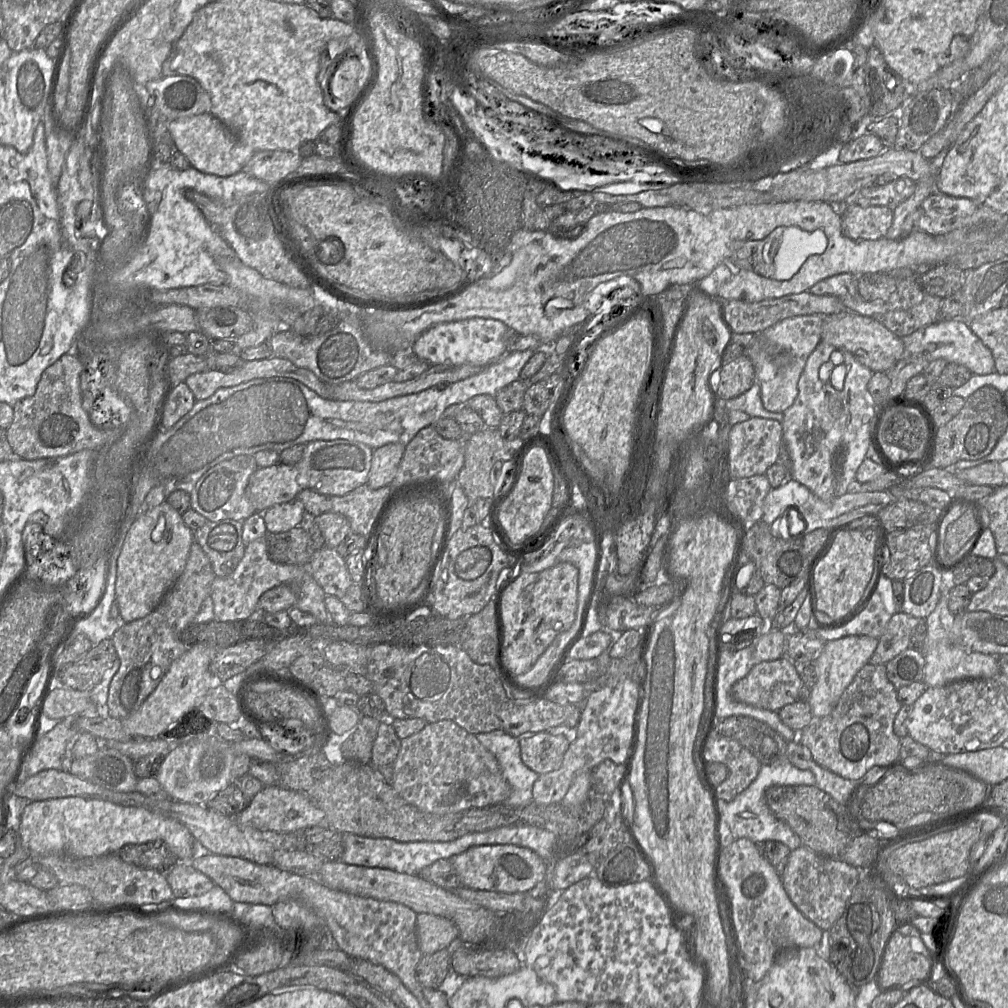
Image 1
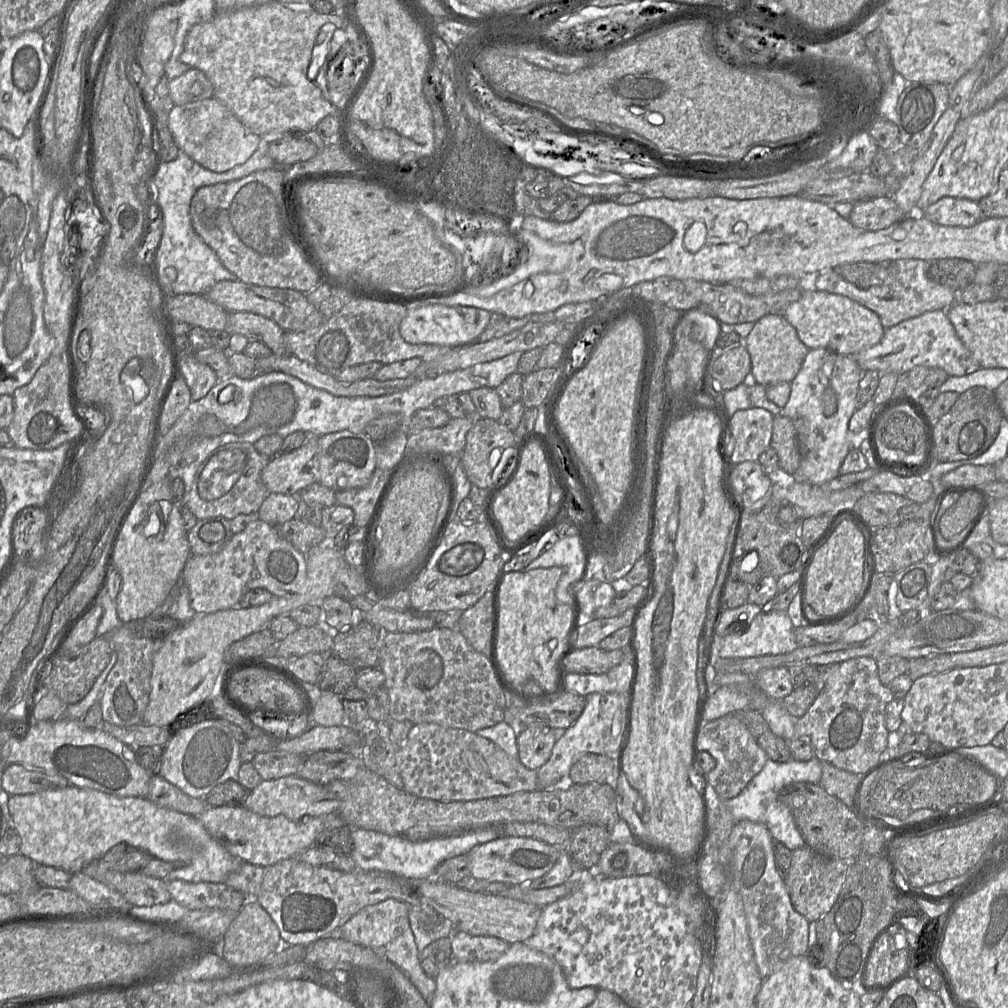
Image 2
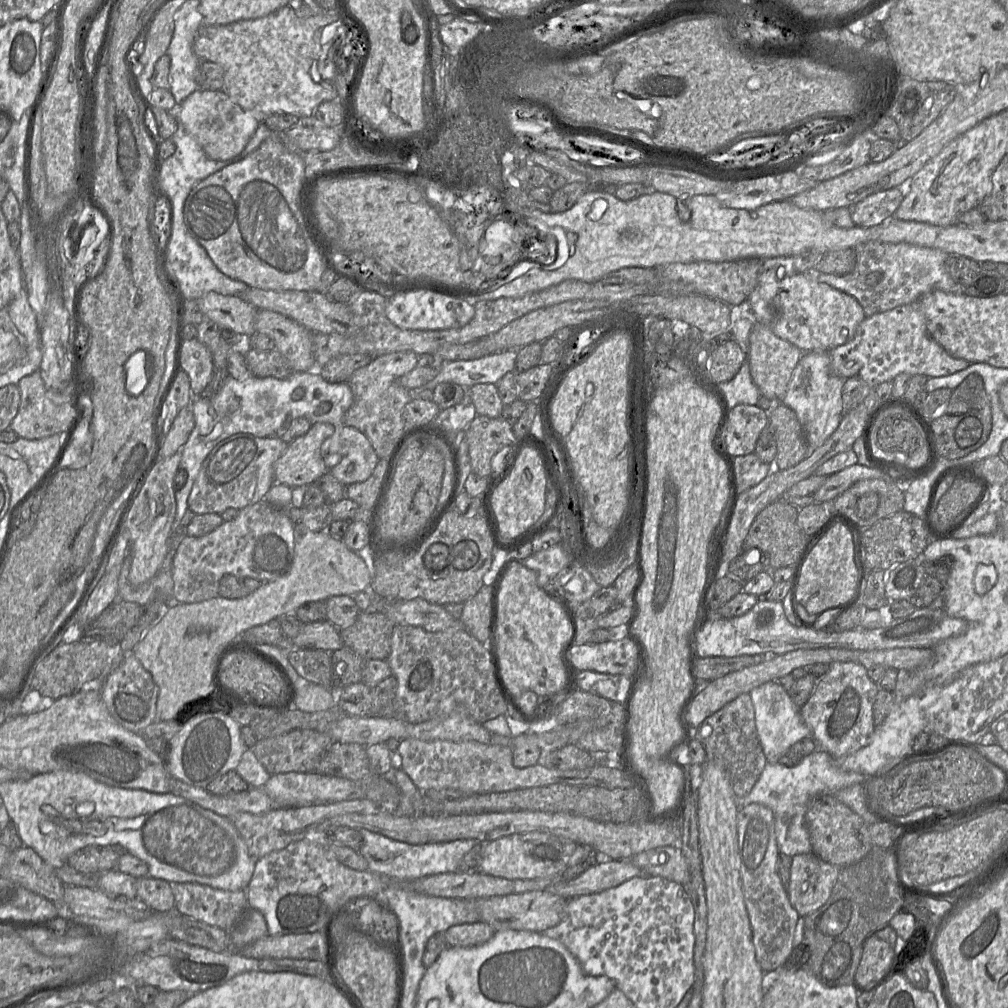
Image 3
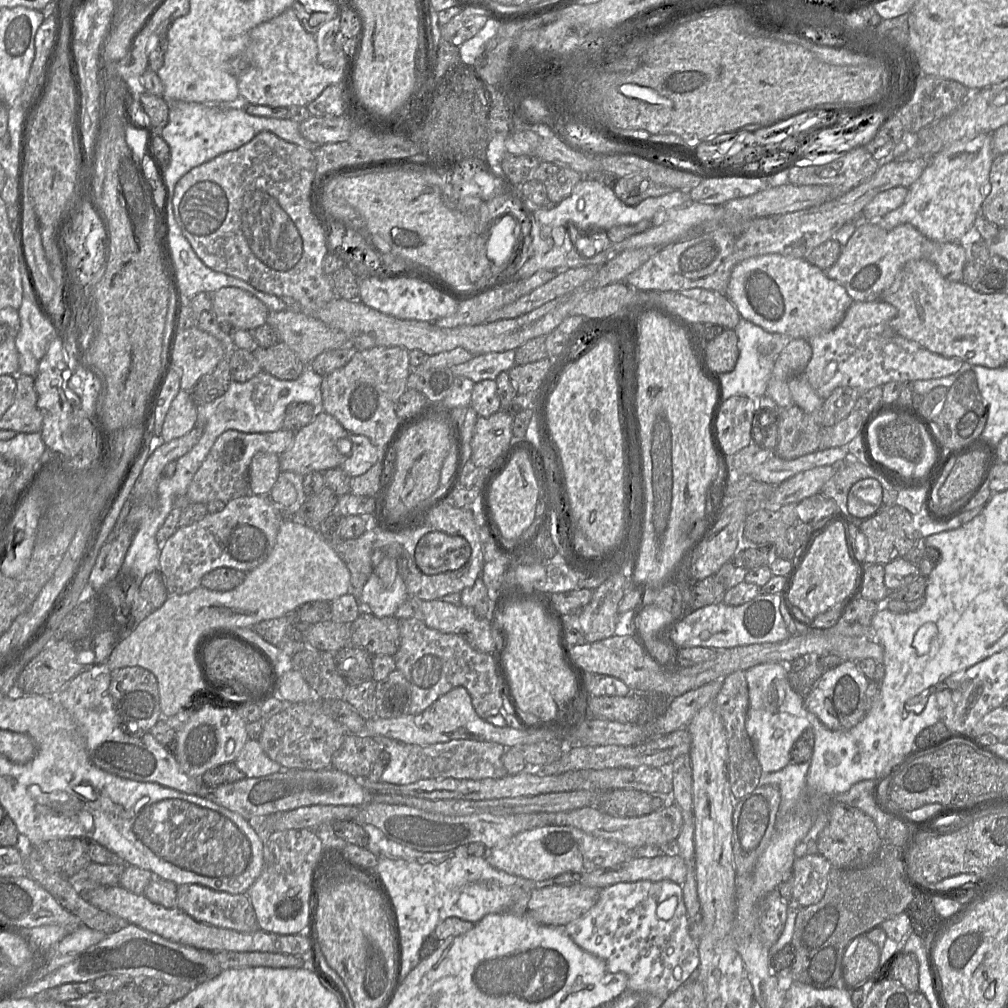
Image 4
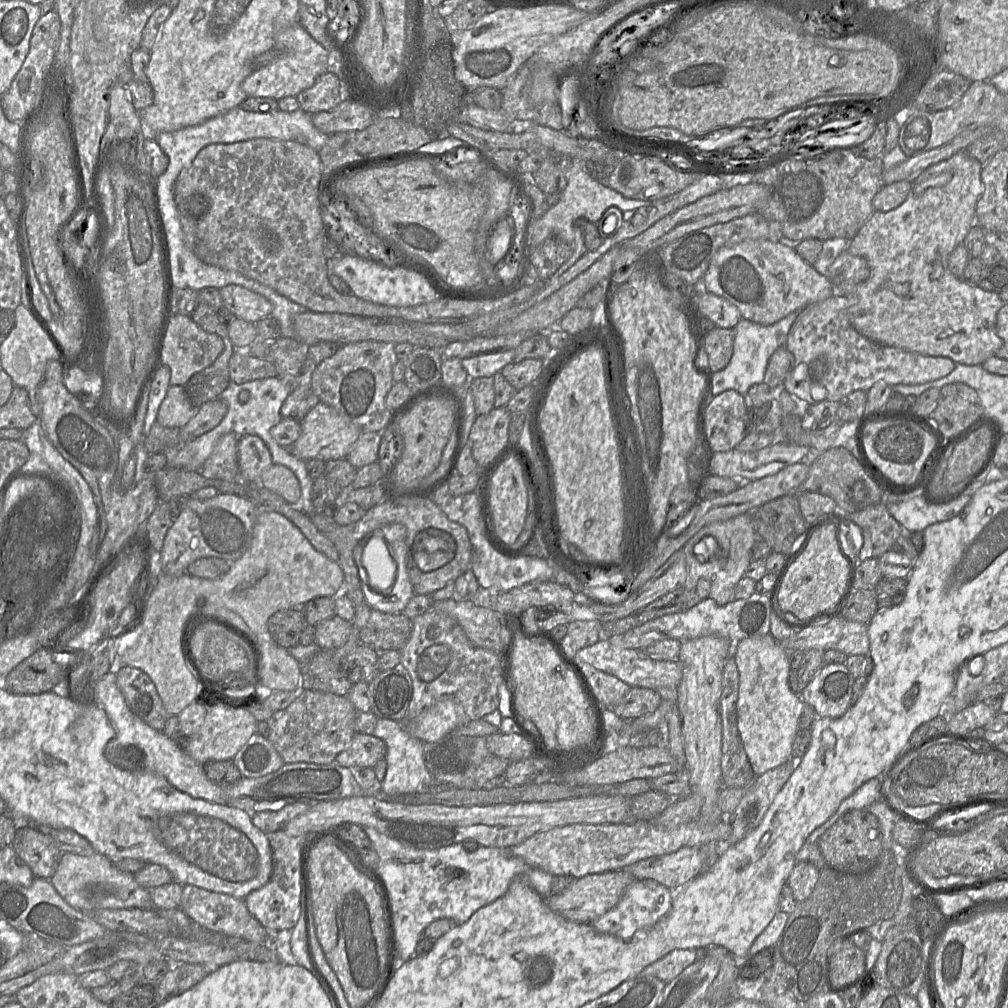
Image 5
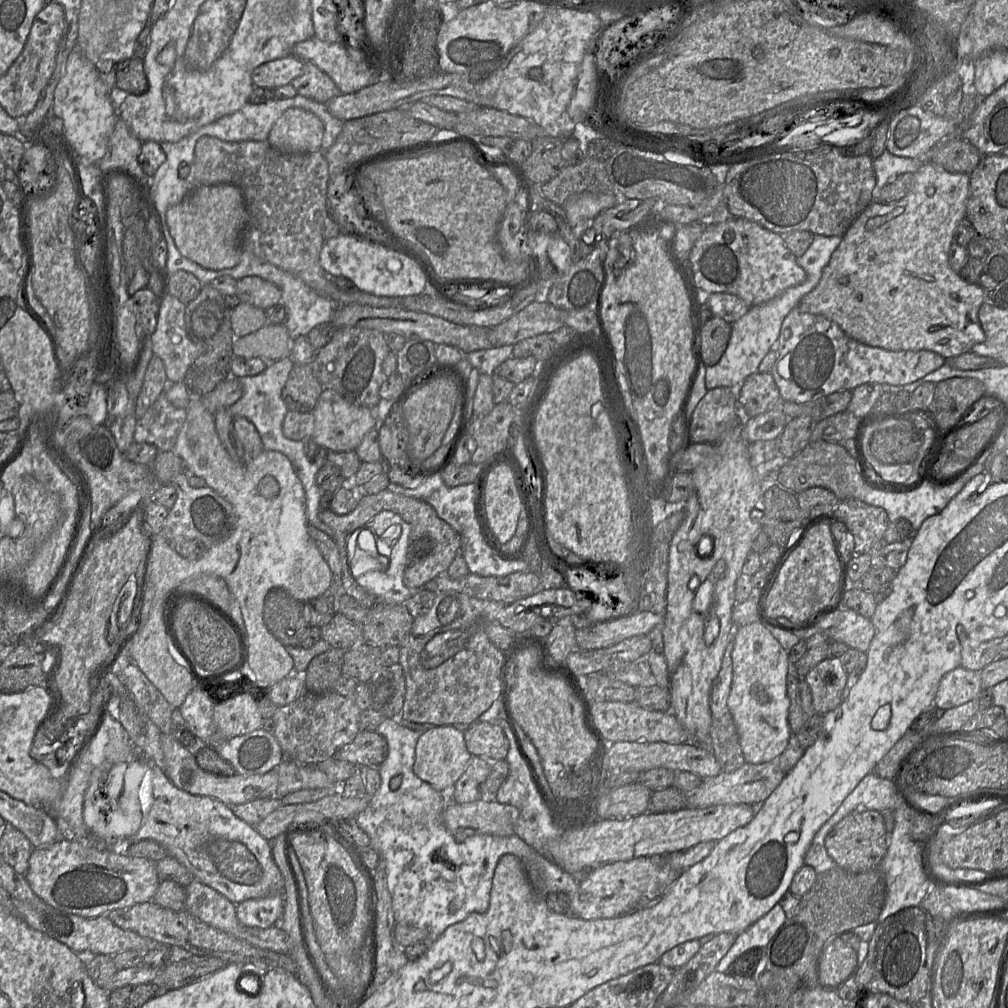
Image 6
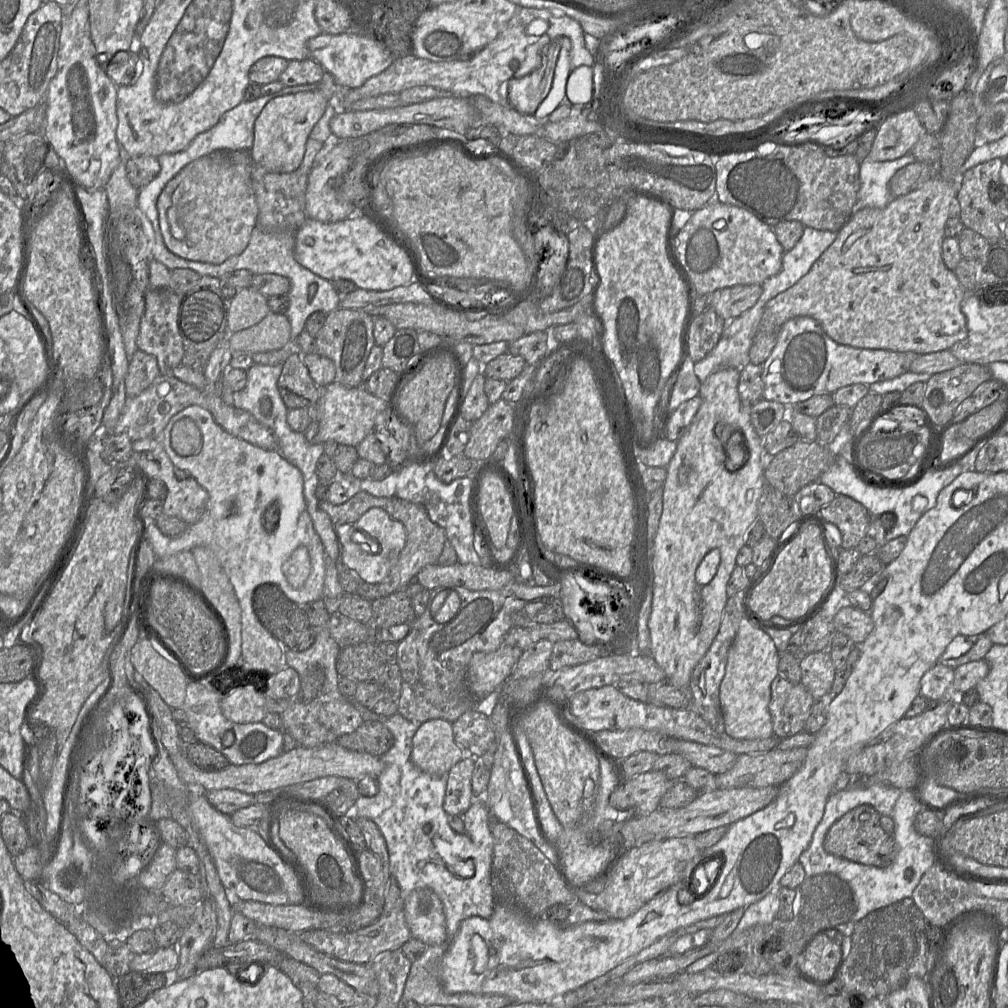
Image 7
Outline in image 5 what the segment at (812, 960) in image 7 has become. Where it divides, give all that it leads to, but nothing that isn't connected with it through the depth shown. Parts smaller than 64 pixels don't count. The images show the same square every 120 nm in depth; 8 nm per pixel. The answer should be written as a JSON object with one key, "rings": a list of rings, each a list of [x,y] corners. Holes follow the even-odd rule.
{"rings":[[[839,938],[828,951],[829,986],[837,991],[860,981],[868,972],[866,951],[856,947],[848,938]]]}

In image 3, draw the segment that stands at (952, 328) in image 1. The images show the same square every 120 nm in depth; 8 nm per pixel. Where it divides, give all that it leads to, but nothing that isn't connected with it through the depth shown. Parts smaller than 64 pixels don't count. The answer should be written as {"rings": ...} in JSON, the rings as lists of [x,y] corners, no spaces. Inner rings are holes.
{"rings":[[[918,302],[867,316],[854,337],[829,351],[832,373],[841,378],[856,377],[872,388],[893,381],[900,374],[948,376],[966,369],[971,363],[951,356],[927,332],[926,318]]]}

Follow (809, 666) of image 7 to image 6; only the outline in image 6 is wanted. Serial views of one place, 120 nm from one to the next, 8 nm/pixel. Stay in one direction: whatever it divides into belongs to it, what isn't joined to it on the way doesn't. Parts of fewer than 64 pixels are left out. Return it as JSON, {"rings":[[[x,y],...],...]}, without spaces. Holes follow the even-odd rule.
{"rings":[[[830,656],[805,676],[812,696],[814,713],[825,715],[842,702],[842,692],[847,682],[847,673],[837,657]]]}

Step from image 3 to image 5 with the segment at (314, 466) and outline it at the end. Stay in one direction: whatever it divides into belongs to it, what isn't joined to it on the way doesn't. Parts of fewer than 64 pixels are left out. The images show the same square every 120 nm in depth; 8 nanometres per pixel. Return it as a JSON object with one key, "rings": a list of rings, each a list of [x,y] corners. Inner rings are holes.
{"rings":[[[321,401],[307,413],[300,421],[300,425],[299,438],[288,449],[304,461],[320,459],[327,462],[346,458],[362,432],[358,426]]]}

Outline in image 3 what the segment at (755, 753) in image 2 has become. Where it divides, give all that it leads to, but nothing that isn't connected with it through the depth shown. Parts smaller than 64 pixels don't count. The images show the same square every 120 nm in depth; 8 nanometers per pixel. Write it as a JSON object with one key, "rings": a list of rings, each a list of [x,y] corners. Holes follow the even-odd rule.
{"rings":[[[743,693],[715,714],[706,718],[698,728],[688,730],[690,738],[700,741],[707,753],[707,760],[722,764],[728,773],[731,789],[736,798],[747,796],[768,764],[760,744],[755,710],[750,693]]]}

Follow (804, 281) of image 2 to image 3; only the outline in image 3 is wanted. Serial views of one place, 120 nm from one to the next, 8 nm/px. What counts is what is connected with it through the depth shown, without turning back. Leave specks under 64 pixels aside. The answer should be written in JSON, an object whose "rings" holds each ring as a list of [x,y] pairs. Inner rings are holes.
{"rings":[[[869,241],[866,243],[863,243],[859,246],[857,246],[856,248],[854,248],[855,252],[856,252],[856,266],[854,268],[854,270],[848,274],[845,275],[835,275],[835,274],[827,274],[827,273],[823,273],[823,272],[819,272],[819,271],[813,271],[810,273],[803,273],[803,274],[810,274],[814,277],[815,280],[821,282],[821,283],[825,283],[830,285],[831,287],[842,291],[852,297],[854,297],[858,303],[862,306],[866,316],[870,316],[876,313],[880,313],[880,312],[885,312],[891,309],[894,309],[896,307],[902,306],[902,305],[909,305],[909,304],[913,304],[919,301],[919,299],[934,290],[942,290],[948,293],[954,293],[954,294],[960,294],[961,293],[961,284],[959,284],[958,282],[956,282],[951,275],[947,272],[947,270],[945,269],[945,261],[948,258],[949,254],[936,249],[936,248],[929,248],[929,247],[923,247],[923,246],[917,246],[917,245],[913,245],[913,244],[909,244],[909,243],[885,243],[885,242],[880,242],[880,241]]]}

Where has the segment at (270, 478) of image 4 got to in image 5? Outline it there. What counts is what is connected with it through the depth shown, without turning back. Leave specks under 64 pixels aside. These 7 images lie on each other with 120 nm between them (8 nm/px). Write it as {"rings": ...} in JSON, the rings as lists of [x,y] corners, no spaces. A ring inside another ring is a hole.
{"rings":[[[256,435],[240,436],[237,454],[241,476],[252,483],[259,483],[262,472],[273,464],[268,447]]]}

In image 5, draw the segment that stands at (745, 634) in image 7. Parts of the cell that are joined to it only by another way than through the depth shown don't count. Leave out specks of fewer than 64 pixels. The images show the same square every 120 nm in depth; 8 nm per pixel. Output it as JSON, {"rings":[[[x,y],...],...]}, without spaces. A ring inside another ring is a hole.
{"rings":[[[771,634],[739,641],[734,659],[739,671],[738,730],[751,767],[760,776],[789,761],[805,703],[789,686],[787,652]]]}

